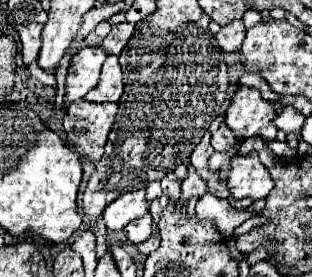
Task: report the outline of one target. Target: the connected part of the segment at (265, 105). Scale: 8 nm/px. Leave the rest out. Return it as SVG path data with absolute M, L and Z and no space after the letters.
M239 87L231 97L231 105L225 111L225 125L241 141L249 137L263 137L265 141L275 141L277 127L271 123L273 117L273 105L265 101L257 89Z

